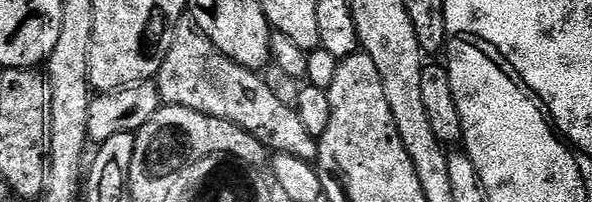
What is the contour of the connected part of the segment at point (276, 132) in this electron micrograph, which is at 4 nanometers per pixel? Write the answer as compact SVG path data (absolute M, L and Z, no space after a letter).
M179 22L174 28L174 39L158 70L156 86L163 104L232 121L257 139L263 148L270 150L271 147L271 152L295 155L308 163L319 158L319 140L304 129L293 107L276 98L261 74L236 65L221 55L216 45L212 45L212 41L189 22Z

